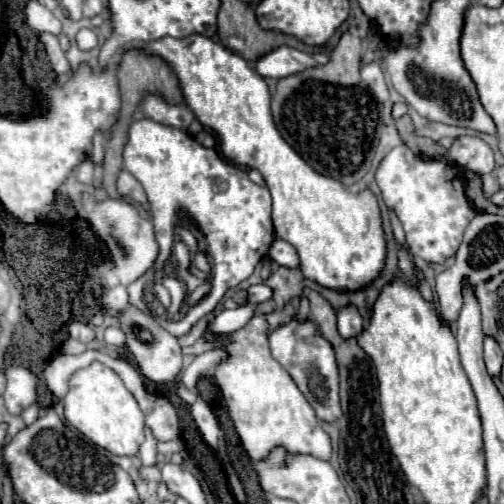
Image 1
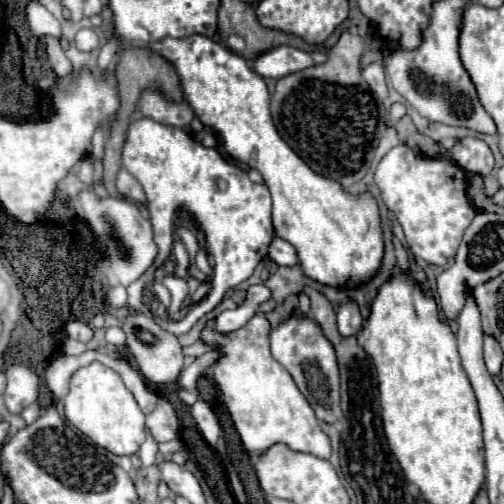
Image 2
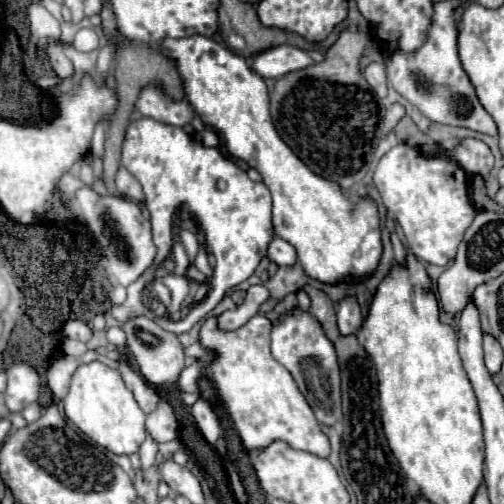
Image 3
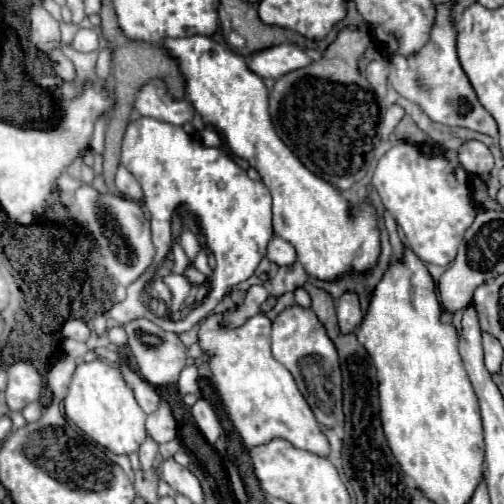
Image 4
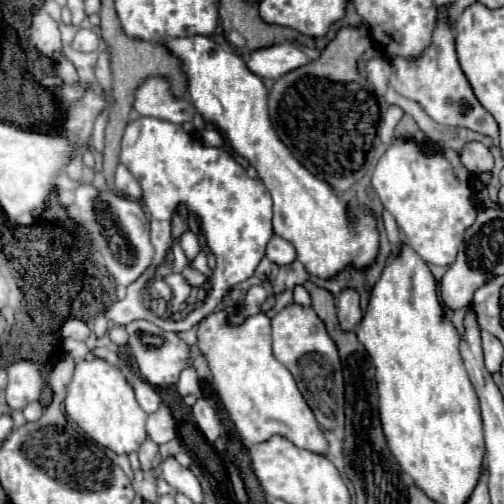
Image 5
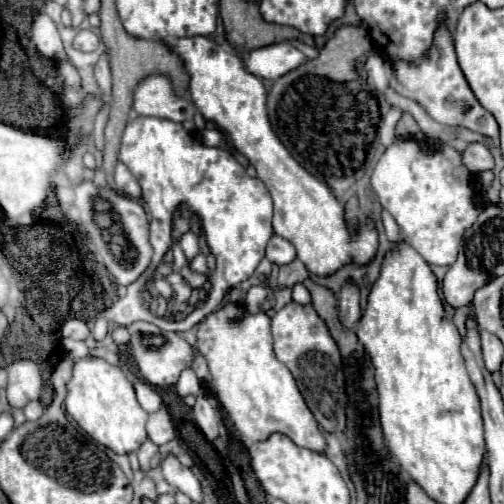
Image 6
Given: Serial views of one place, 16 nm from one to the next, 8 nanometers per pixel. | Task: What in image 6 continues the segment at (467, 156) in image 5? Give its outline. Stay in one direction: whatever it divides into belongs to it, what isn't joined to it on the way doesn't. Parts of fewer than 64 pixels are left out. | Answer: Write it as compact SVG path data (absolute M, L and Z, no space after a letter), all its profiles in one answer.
M472 142L466 146L466 150L462 152L462 160L466 164L466 168L472 174L480 174L484 170L492 170L494 168L494 158L490 154L490 150L480 144L480 142Z

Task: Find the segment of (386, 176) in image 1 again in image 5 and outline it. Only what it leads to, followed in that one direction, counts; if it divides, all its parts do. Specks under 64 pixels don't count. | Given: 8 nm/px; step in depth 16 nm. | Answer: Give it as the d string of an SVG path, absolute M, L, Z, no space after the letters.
M398 140L380 158L372 174L372 186L406 234L408 246L424 262L450 266L456 260L458 244L478 214L472 202L470 172L460 164L456 150L446 148L438 154L426 154L418 144Z

